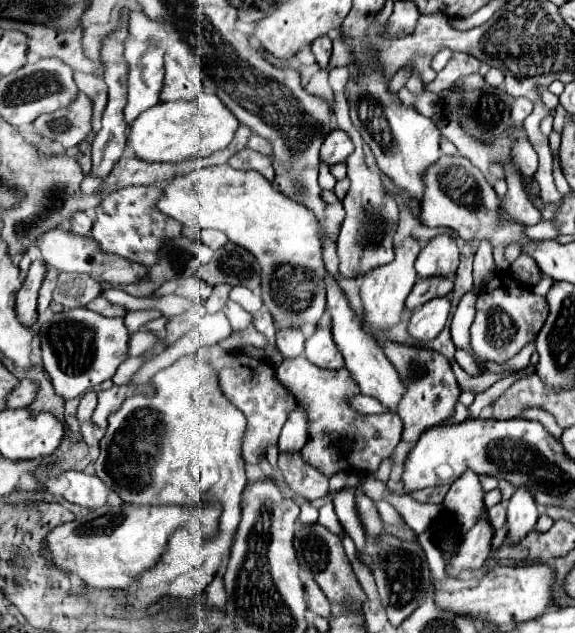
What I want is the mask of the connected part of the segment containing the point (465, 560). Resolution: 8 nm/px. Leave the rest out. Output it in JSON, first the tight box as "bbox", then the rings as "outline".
{"bbox":[447,509,493,577],"outline":[[[483,509],[481,521],[477,521],[477,525],[473,525],[473,529],[469,529],[469,533],[463,535],[463,543],[461,543],[461,551],[457,557],[451,559],[451,565],[447,569],[449,577],[459,577],[461,571],[465,569],[479,569],[485,559],[491,553],[491,539],[493,539],[493,527],[489,525],[489,517],[487,517],[487,509]]]}

